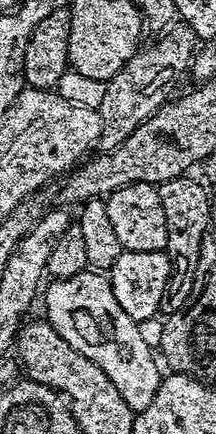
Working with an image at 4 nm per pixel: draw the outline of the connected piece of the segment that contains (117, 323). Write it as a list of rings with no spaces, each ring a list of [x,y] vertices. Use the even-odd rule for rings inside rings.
[[[87,269],[67,279],[54,279],[51,284],[44,291],[45,318],[72,349],[84,353],[84,357],[96,361],[96,365],[108,373],[108,379],[120,389],[120,395],[135,413],[148,409],[164,375],[158,372],[155,348],[140,337],[139,320],[128,317],[120,307],[109,278],[101,271]]]

